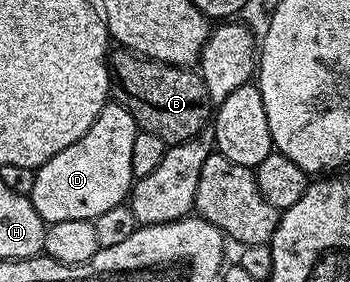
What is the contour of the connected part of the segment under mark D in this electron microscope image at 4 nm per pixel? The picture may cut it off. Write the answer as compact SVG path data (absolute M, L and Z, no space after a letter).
M118 103L104 105L90 131L78 143L70 143L66 151L58 151L54 159L36 170L31 198L40 218L46 223L62 223L66 219L95 221L98 215L110 211L110 207L125 204L134 184L130 154L137 132L126 107Z

